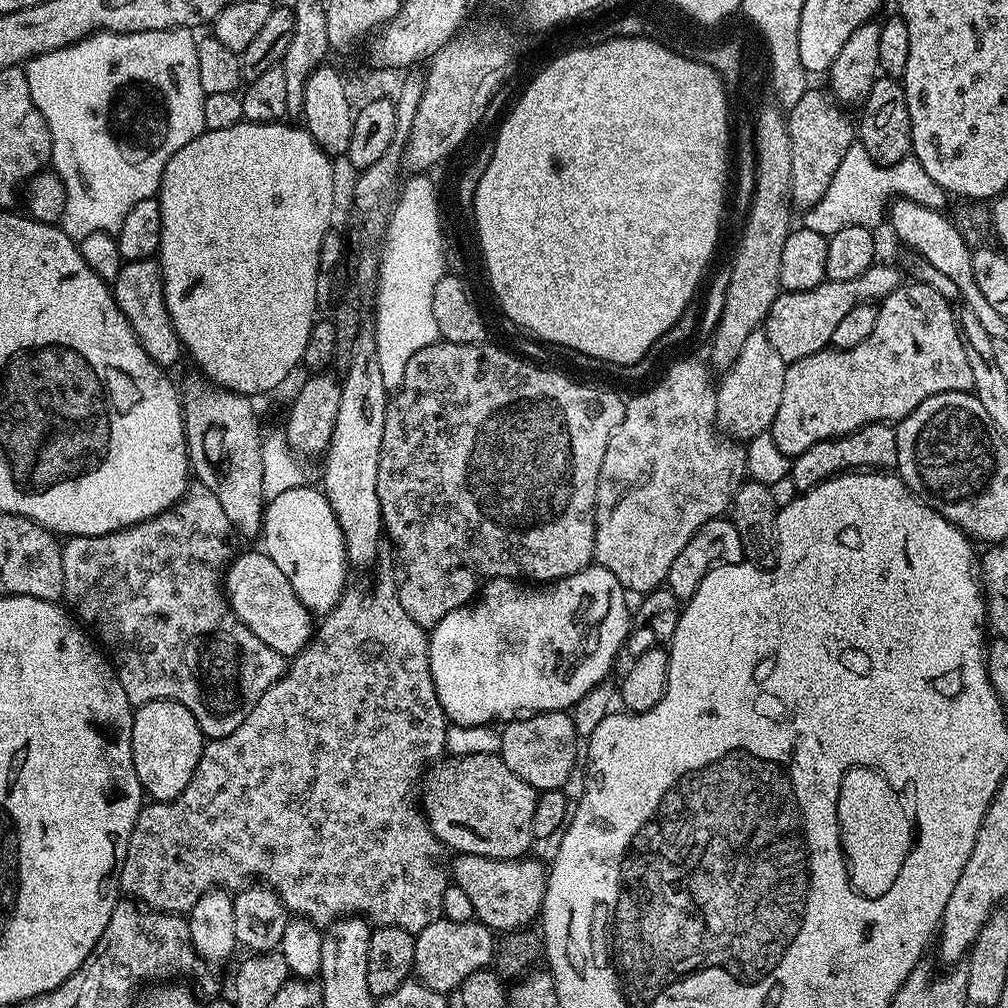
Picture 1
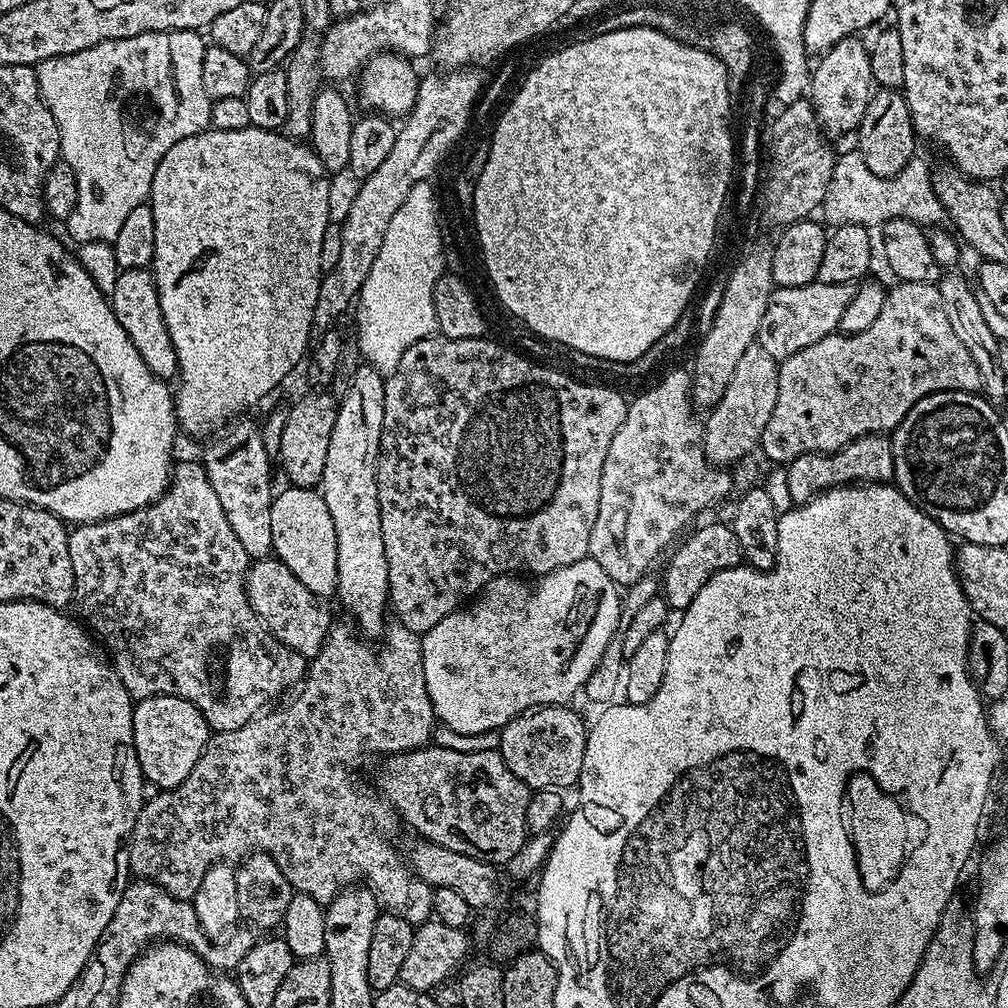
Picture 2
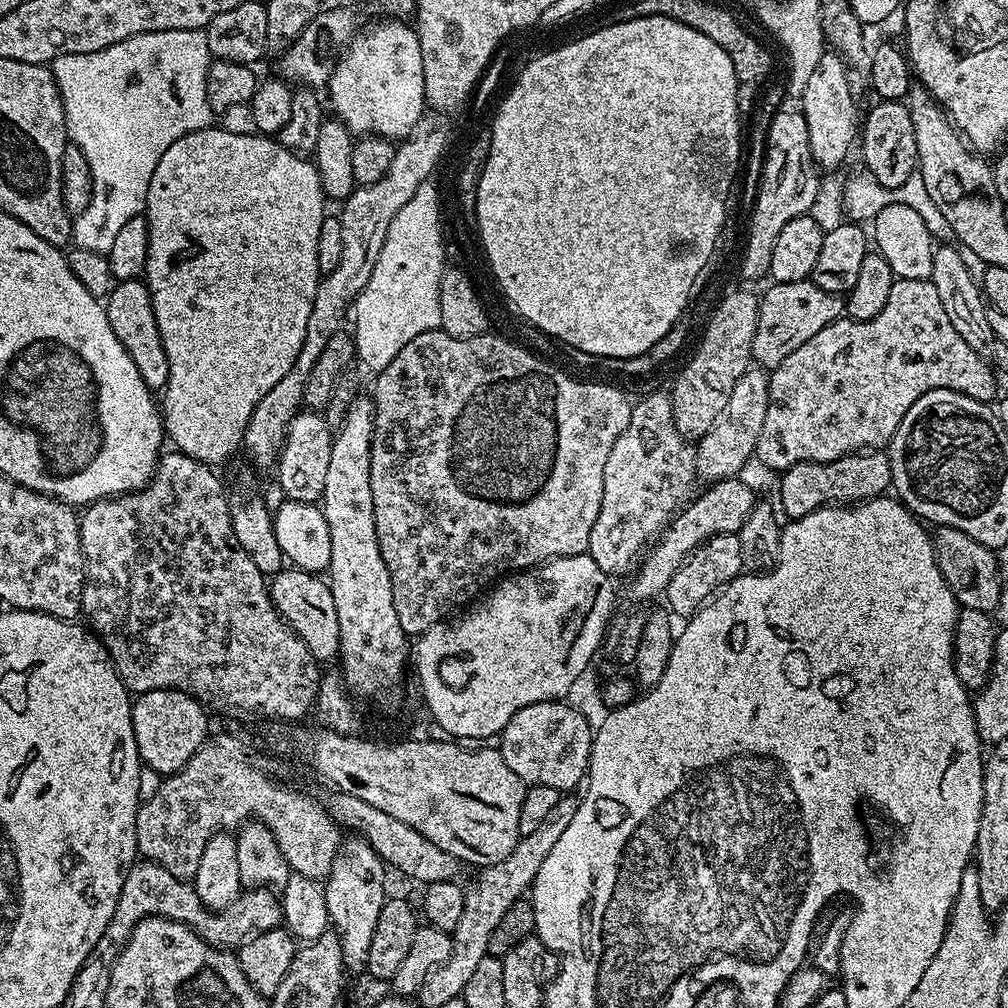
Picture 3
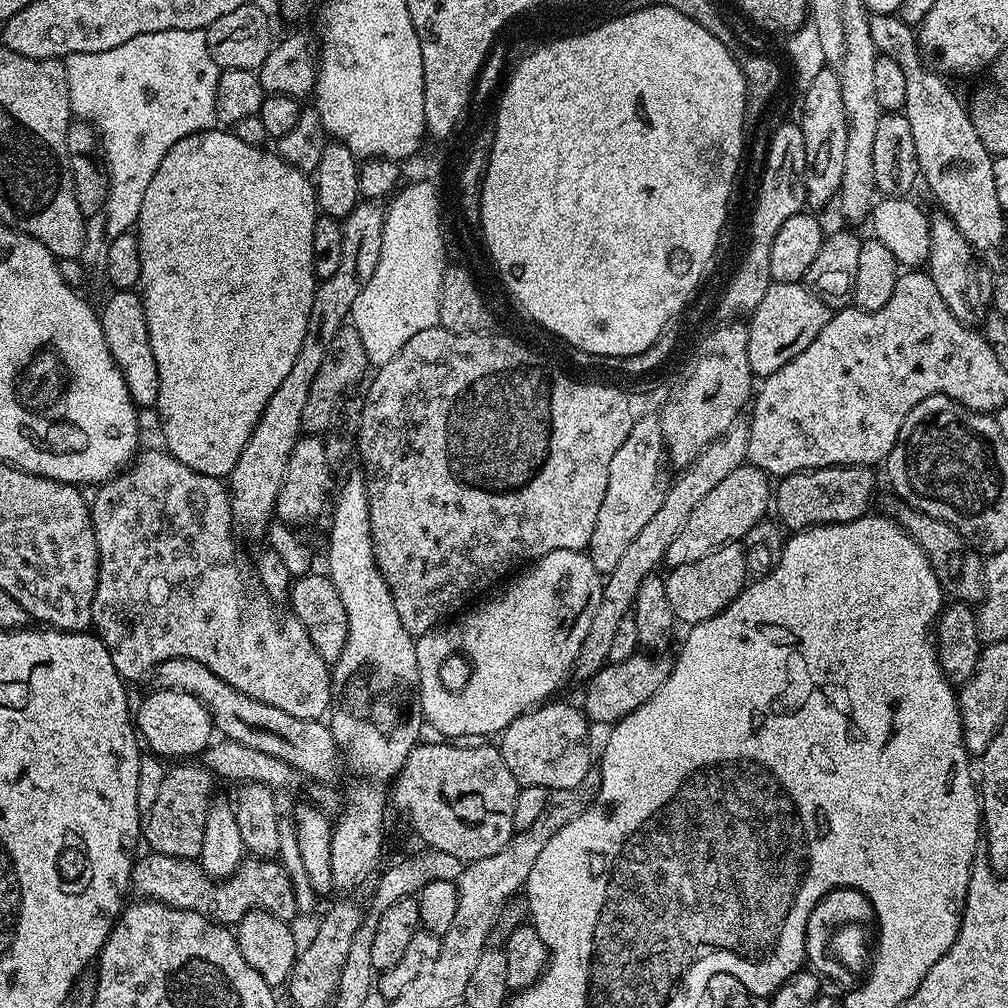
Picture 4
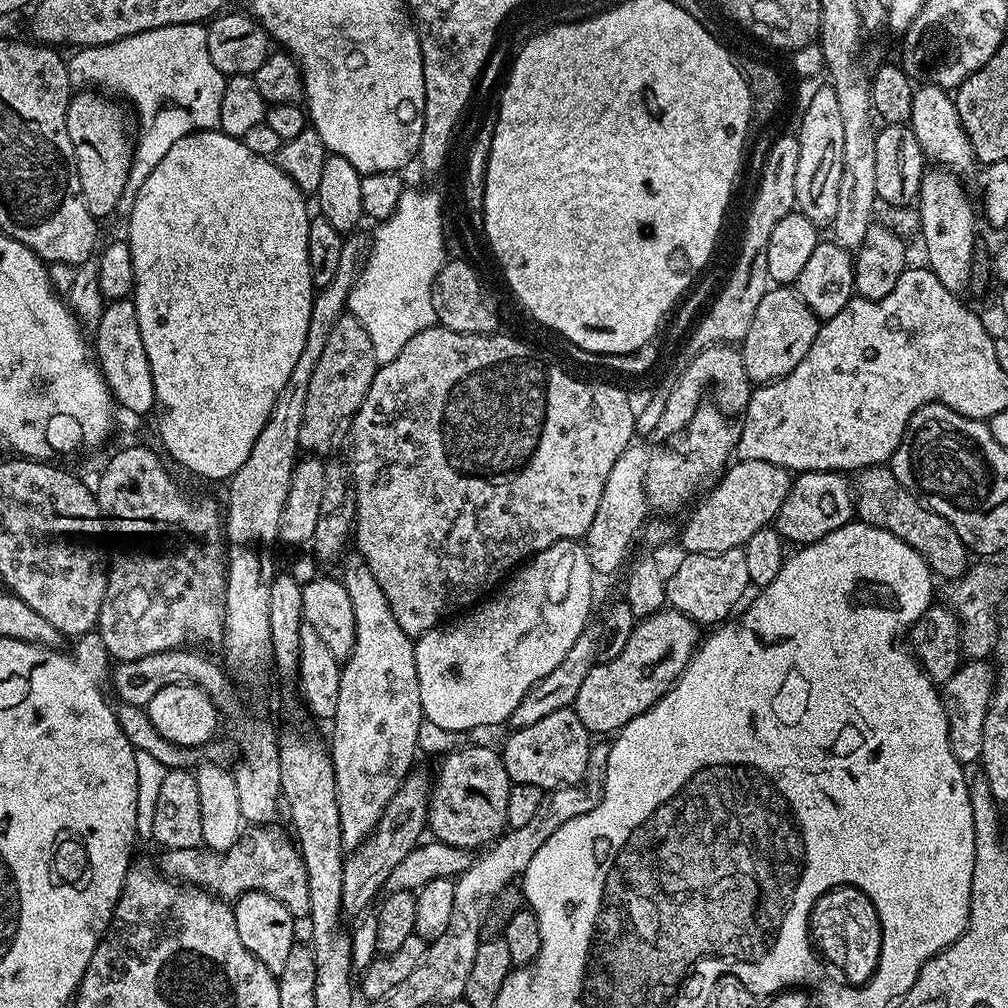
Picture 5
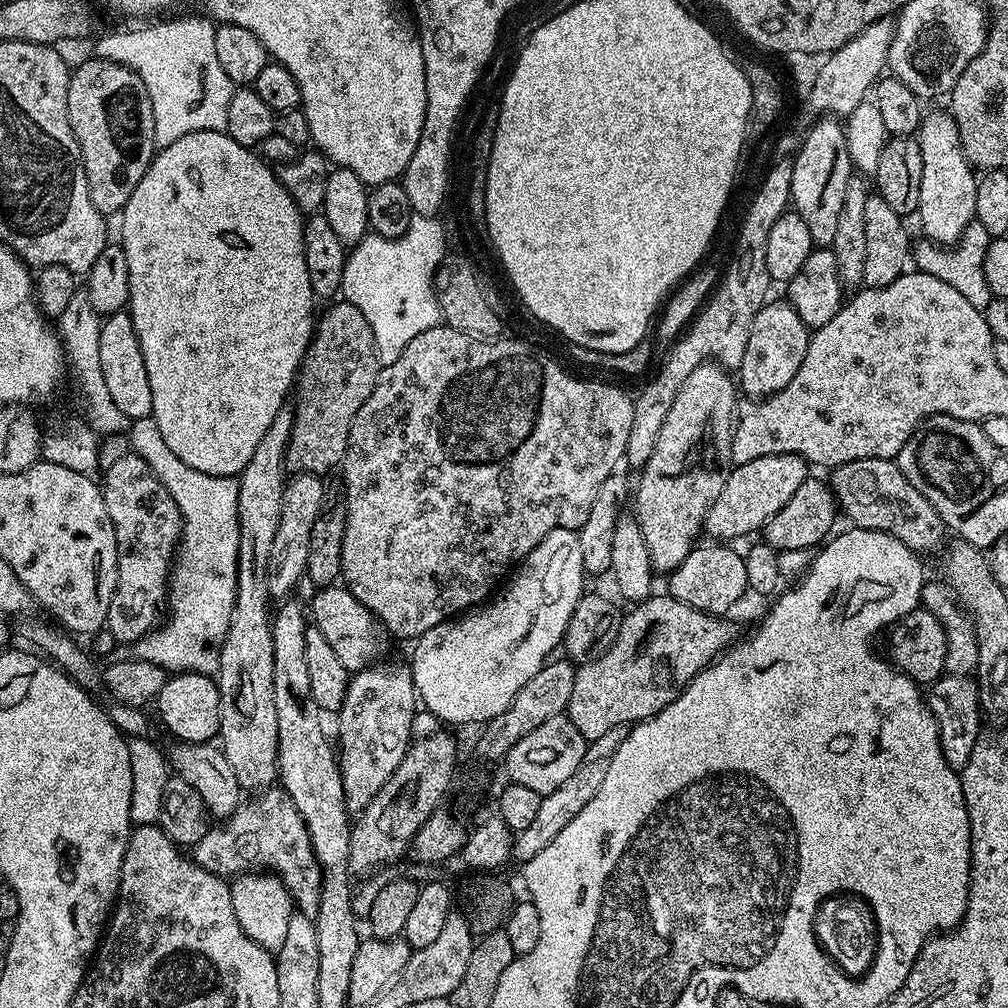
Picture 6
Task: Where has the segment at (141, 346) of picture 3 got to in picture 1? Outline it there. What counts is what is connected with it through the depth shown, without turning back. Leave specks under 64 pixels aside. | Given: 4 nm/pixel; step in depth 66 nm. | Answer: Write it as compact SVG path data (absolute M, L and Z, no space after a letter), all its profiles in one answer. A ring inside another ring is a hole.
M159 259L125 262L118 278L111 281L110 287L118 310L122 310L126 322L130 322L142 350L146 350L146 354L159 368L172 370L179 362L180 356L185 355L185 351L184 343L178 338L178 330L174 328L170 310L166 306L164 279Z

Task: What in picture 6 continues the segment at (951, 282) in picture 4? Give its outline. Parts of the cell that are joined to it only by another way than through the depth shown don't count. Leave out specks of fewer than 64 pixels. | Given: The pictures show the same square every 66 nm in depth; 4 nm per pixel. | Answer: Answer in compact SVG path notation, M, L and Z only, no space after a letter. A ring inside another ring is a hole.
M929 111L920 121L918 143L922 150L922 191L918 194L918 219L924 227L924 236L935 245L955 246L976 218L974 194L978 176L964 156L958 126L951 111Z

